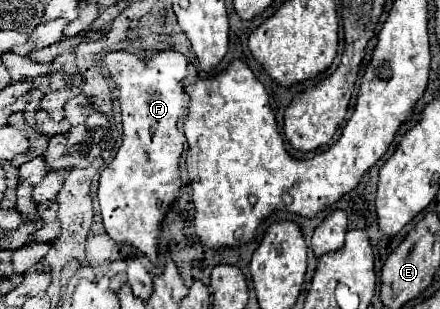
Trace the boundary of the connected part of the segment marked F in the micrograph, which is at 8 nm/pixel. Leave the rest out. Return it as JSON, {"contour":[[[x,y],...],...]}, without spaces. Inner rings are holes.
{"contour":[[[121,49],[107,53],[103,57],[103,67],[109,71],[111,81],[119,91],[119,107],[123,117],[123,143],[115,159],[101,171],[99,177],[97,199],[99,199],[103,225],[113,241],[129,243],[137,247],[141,253],[149,255],[151,261],[155,261],[161,219],[165,217],[169,205],[177,199],[181,185],[179,157],[183,153],[185,135],[179,131],[179,121],[187,115],[187,103],[189,103],[189,97],[183,87],[183,81],[187,77],[187,57],[173,49],[157,51],[145,57],[141,57],[141,53]]]}

